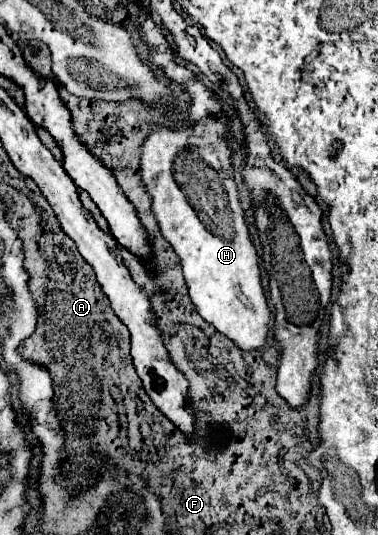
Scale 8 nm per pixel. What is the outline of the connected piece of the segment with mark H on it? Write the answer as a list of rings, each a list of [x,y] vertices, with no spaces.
[[[191,77],[185,87],[191,95],[189,113],[195,125],[185,127],[183,121],[173,129],[151,125],[151,135],[141,147],[143,181],[153,197],[153,213],[161,233],[181,259],[189,295],[199,315],[241,349],[263,351],[271,311],[261,287],[261,259],[251,241],[229,161],[233,149],[225,135],[227,125],[215,119],[221,105],[207,85]]]

